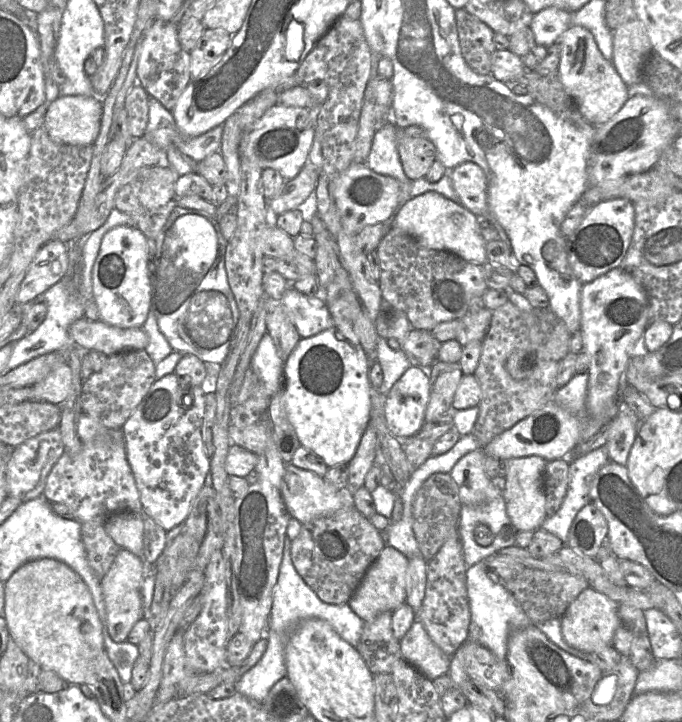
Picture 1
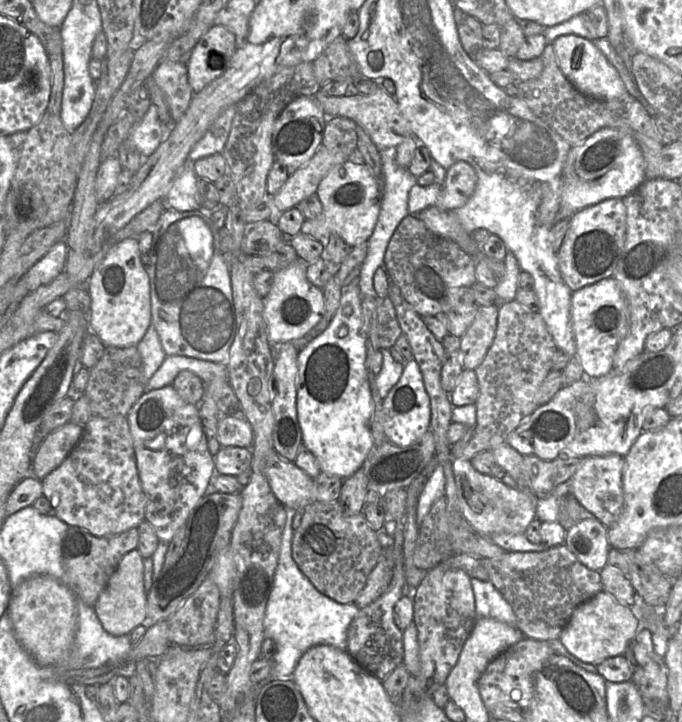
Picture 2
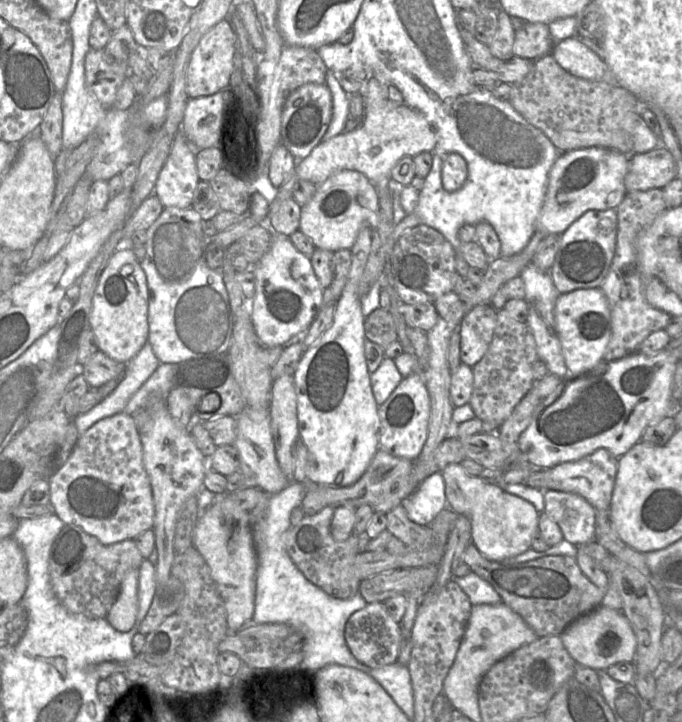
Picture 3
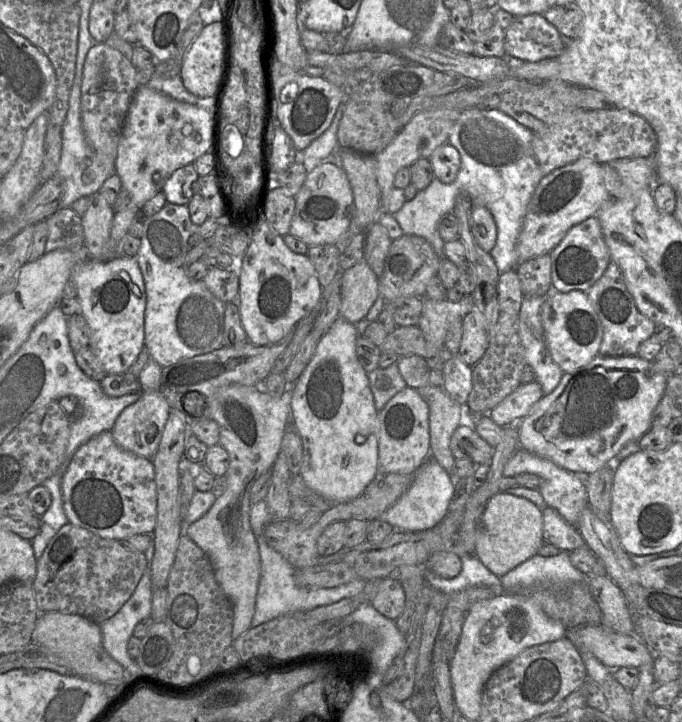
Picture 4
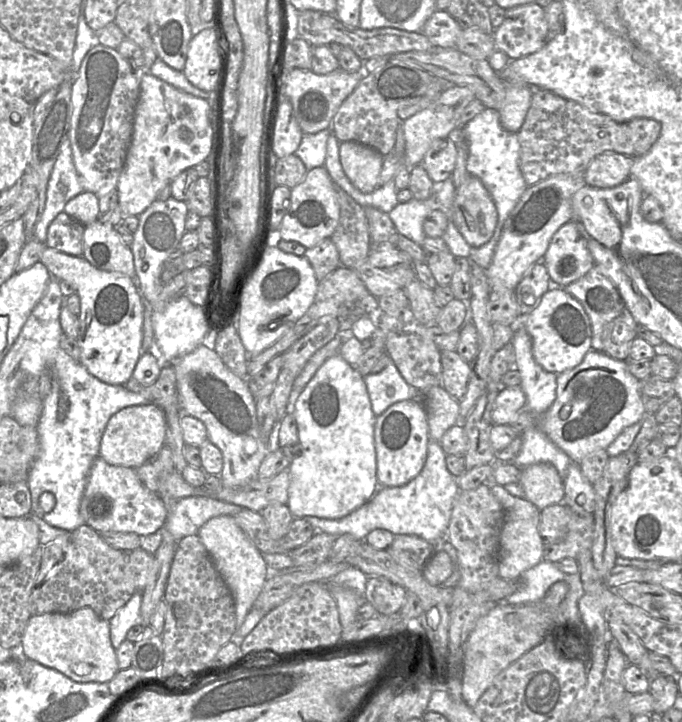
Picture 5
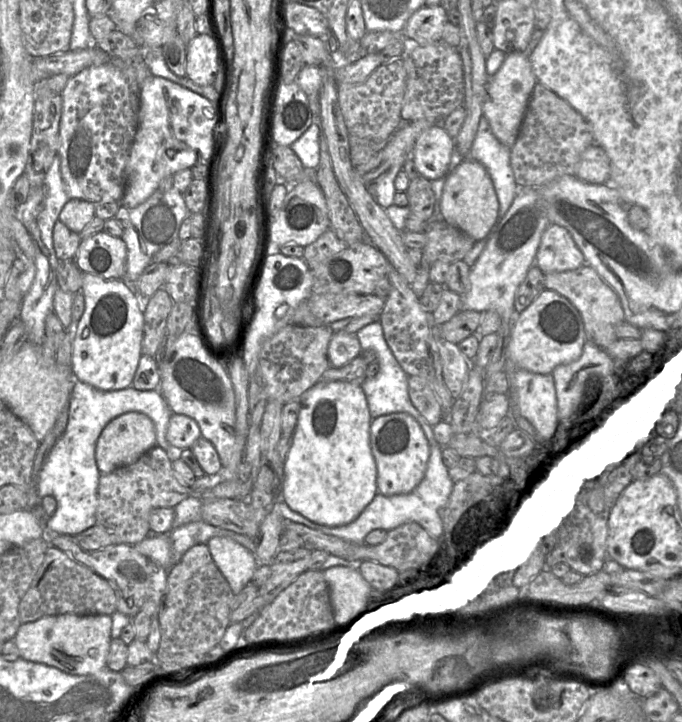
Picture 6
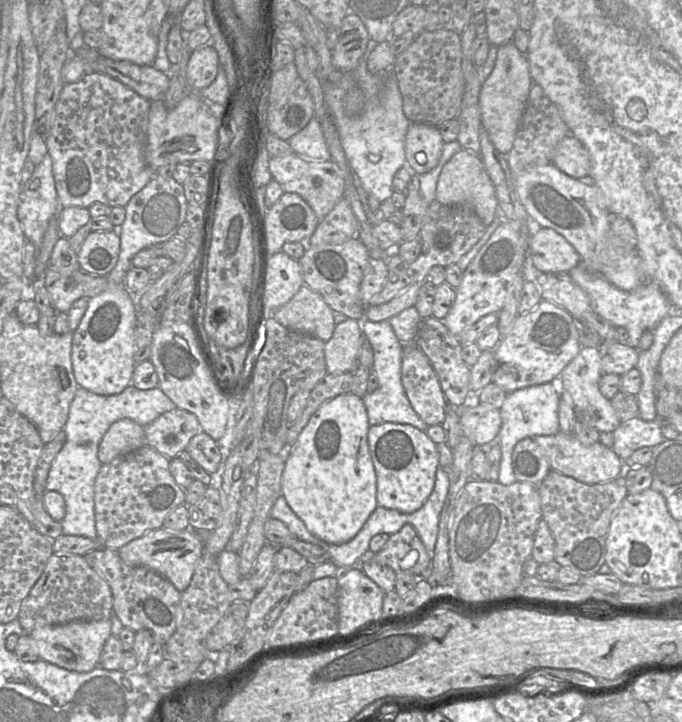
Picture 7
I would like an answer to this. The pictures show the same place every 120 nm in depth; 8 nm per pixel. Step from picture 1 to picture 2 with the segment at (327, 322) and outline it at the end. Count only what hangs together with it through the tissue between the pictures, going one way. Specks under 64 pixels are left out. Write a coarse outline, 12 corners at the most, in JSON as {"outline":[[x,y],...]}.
{"outline":[[299,259],[274,272],[263,298],[275,349],[324,315],[323,291]]}

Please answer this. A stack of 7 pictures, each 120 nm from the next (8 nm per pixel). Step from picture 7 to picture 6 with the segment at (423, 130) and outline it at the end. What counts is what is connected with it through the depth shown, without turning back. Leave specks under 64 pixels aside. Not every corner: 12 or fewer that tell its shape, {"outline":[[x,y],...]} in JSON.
{"outline":[[442,123],[416,140],[411,159],[433,181],[450,174],[455,139]]}

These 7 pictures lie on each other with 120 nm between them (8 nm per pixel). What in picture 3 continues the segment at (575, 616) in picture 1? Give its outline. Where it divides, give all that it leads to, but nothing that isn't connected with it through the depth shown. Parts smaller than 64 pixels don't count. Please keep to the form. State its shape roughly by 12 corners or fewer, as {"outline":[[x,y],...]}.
{"outline":[[600,605],[560,638],[597,671],[634,664],[636,637],[621,610]]}

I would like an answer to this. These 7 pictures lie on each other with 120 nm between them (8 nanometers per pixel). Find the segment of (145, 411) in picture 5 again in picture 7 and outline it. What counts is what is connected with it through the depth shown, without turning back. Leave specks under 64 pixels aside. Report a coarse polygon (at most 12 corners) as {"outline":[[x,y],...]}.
{"outline":[[131,419],[112,424],[98,447],[108,464],[144,445],[144,427]]}

